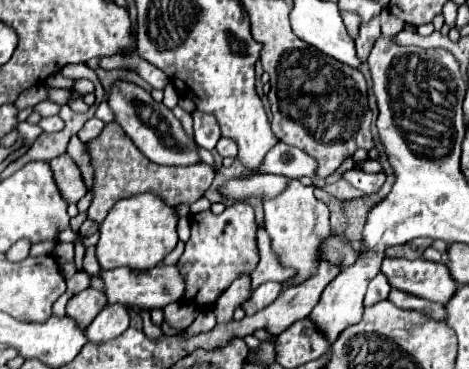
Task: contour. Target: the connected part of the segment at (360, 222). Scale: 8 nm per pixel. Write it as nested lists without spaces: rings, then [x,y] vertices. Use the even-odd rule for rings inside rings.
[[[373,138],[373,142],[374,148],[378,149],[381,154],[377,161],[382,165],[383,169],[387,169],[387,180],[378,194],[344,201],[344,213],[348,220],[348,227],[344,234],[351,241],[353,246],[356,246],[357,242],[362,241],[363,228],[370,211],[378,202],[382,202],[386,198],[395,181],[392,167],[388,162],[388,158],[383,154],[383,146],[381,143],[378,143],[375,138]],[[348,202],[350,202],[350,204],[348,204]]]

